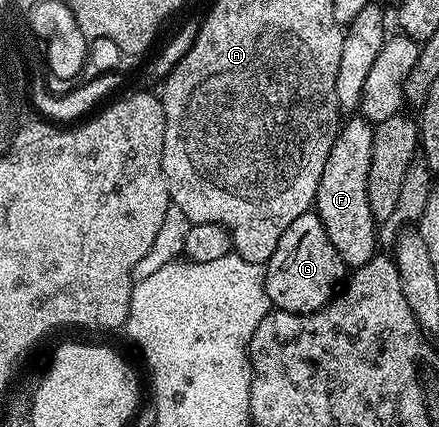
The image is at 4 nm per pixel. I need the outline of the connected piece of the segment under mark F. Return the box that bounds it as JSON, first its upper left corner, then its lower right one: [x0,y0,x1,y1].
[315,115,379,270]

